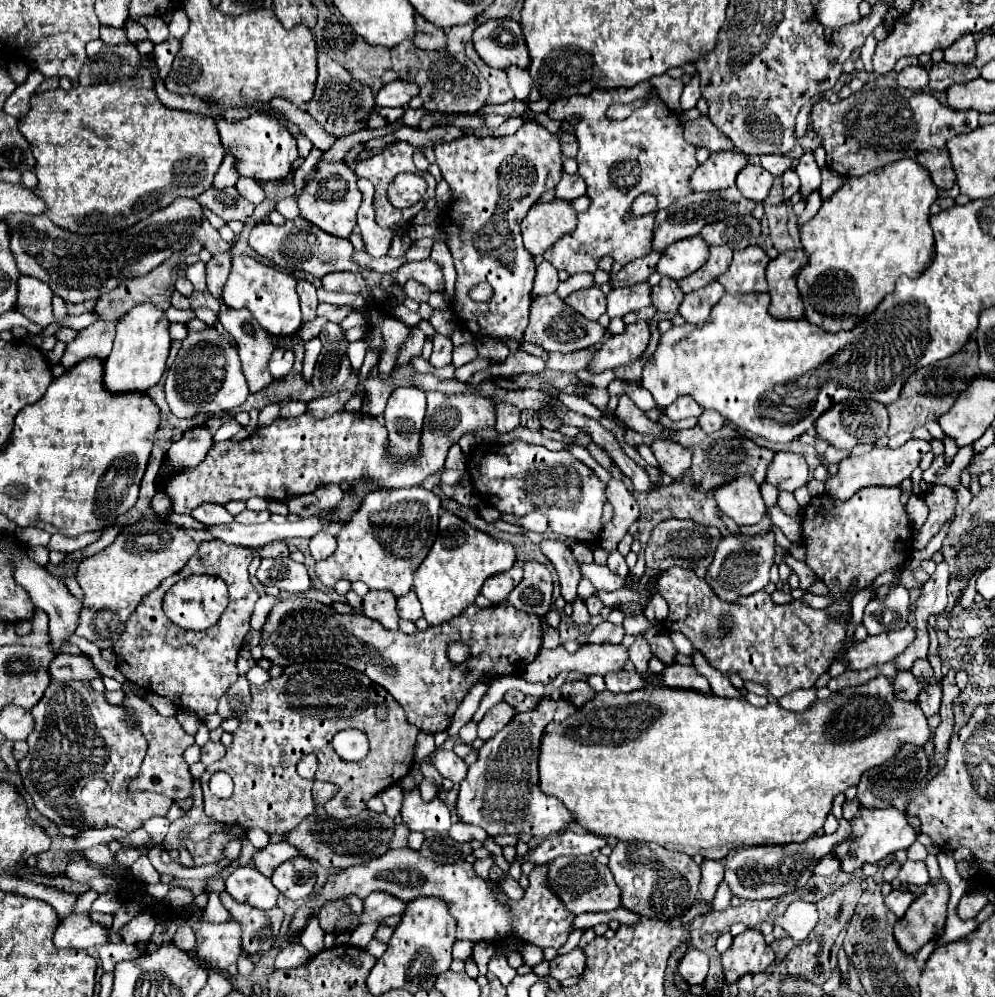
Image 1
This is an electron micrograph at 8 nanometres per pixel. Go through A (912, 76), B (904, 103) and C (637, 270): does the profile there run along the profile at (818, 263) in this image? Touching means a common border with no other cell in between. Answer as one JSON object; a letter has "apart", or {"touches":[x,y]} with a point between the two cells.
{"A":"apart","B":{"touches":[898,160]},"C":"apart"}

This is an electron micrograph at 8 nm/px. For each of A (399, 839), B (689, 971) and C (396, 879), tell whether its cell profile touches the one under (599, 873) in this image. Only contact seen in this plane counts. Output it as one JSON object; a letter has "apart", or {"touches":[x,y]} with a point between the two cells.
{"A":"apart","B":"apart","C":{"touches":[556,894]}}

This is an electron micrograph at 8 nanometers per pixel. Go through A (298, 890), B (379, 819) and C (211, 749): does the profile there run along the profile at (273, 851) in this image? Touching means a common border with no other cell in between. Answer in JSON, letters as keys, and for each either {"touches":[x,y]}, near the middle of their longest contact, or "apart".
{"A":{"touches":[282,862]},"B":{"touches":[292,847]},"C":"apart"}

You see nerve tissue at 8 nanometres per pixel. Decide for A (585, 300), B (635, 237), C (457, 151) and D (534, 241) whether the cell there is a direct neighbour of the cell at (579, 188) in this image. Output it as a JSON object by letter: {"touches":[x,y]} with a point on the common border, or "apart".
{"A":"apart","B":{"touches":[585,181]},"C":{"touches":[559,181]},"D":{"touches":[562,199]}}

